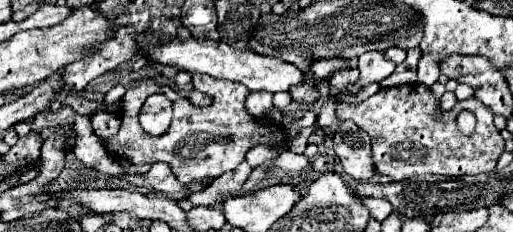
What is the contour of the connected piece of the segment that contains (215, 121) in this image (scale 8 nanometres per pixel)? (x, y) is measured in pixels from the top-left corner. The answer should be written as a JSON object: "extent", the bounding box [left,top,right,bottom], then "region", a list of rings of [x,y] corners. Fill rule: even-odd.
{"extent":[102,75,286,183],"region":[[[192,75],[192,85],[194,89],[202,93],[210,93],[212,105],[208,107],[196,107],[188,99],[184,99],[176,89],[168,85],[158,85],[156,79],[144,77],[132,83],[126,89],[126,95],[120,101],[120,107],[116,115],[120,117],[120,129],[116,135],[102,139],[102,145],[106,151],[118,159],[126,157],[134,165],[142,163],[156,163],[156,161],[166,161],[174,175],[178,177],[180,183],[192,183],[198,179],[206,177],[218,177],[226,171],[232,171],[244,161],[244,155],[248,147],[254,145],[266,145],[266,147],[280,147],[286,143],[286,131],[272,121],[258,121],[246,111],[246,97],[250,91],[242,87],[240,83],[230,83],[230,81],[216,81],[208,75]],[[146,93],[164,93],[172,103],[174,103],[174,117],[168,127],[168,131],[160,137],[152,137],[144,133],[144,129],[138,123],[138,113],[144,103]]]}

